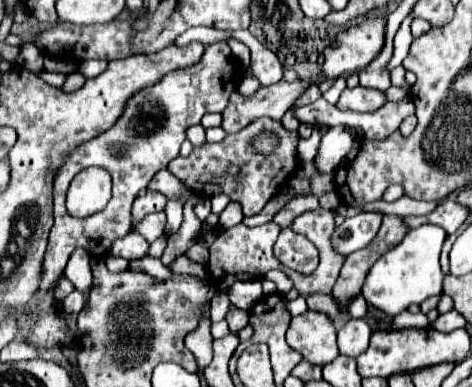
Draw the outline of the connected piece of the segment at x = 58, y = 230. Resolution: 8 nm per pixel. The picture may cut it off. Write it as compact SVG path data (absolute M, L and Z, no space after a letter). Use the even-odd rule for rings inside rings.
M226 42L210 44L198 64L174 70L166 74L156 86L144 88L138 94L134 94L132 100L128 100L120 120L108 132L84 144L78 144L72 152L68 152L68 156L64 156L64 164L60 164L60 168L54 174L54 226L48 236L40 288L36 290L36 296L32 296L32 300L28 302L28 308L24 308L24 312L16 312L18 322L32 310L36 310L44 296L58 284L58 280L64 274L66 262L76 248L86 248L90 256L104 258L108 254L108 248L112 248L112 240L118 240L132 230L130 210L136 194L148 186L156 172L166 168L168 162L178 156L180 146L186 140L188 126L200 124L200 118L208 112L222 112L228 104L230 94L238 88L244 72L240 64L234 58L230 62L230 58L232 54ZM112 144L124 144L128 148L126 156L112 156L108 150L108 146ZM88 166L100 166L110 172L112 198L104 210L86 218L74 218L66 210L66 190L72 178Z

